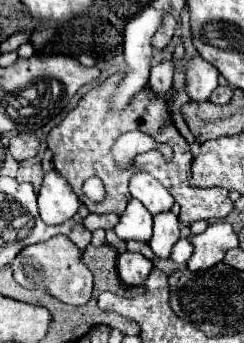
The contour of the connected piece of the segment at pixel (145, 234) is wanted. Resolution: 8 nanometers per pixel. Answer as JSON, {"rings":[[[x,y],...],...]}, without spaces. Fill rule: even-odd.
{"rings":[[[129,200],[125,214],[115,226],[115,234],[125,242],[137,240],[147,244],[153,236],[153,216],[147,212],[145,206],[141,206],[139,200]]]}

